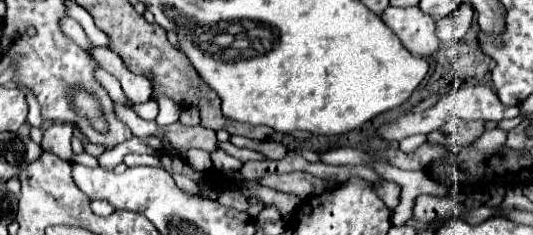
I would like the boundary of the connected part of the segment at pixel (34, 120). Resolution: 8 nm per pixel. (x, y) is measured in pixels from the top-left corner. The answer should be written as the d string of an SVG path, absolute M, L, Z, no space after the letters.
M16 84L19 90L22 90L26 95L26 100L29 105L29 111L27 116L27 122L32 126L37 126L41 128L43 121L40 118L40 105L38 104L34 94L31 90L22 86L21 84Z

